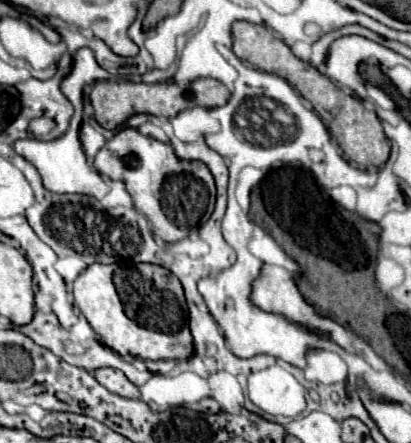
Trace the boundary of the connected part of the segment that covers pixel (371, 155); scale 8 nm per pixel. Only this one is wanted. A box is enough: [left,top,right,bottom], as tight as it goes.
[232,22,390,166]

